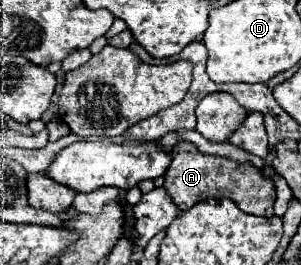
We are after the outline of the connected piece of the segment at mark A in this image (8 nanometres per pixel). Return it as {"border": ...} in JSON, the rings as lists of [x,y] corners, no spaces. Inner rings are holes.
{"border":[[[179,142],[171,150],[171,166],[167,168],[167,174],[163,176],[163,188],[171,196],[171,200],[177,204],[179,210],[189,210],[199,200],[205,200],[205,196],[225,196],[237,202],[237,206],[255,216],[271,216],[273,204],[275,204],[275,186],[271,180],[263,178],[261,172],[251,162],[235,162],[225,156],[207,156],[201,154],[193,144]]]}

